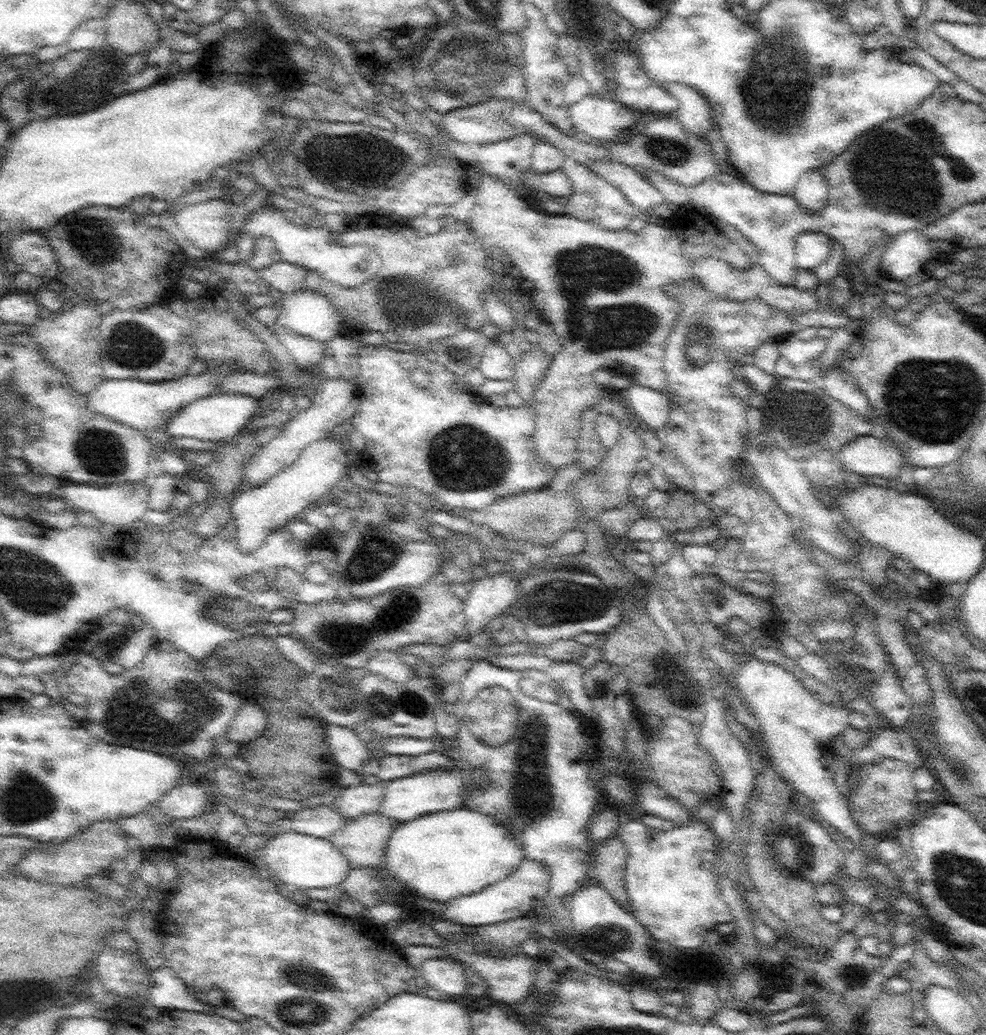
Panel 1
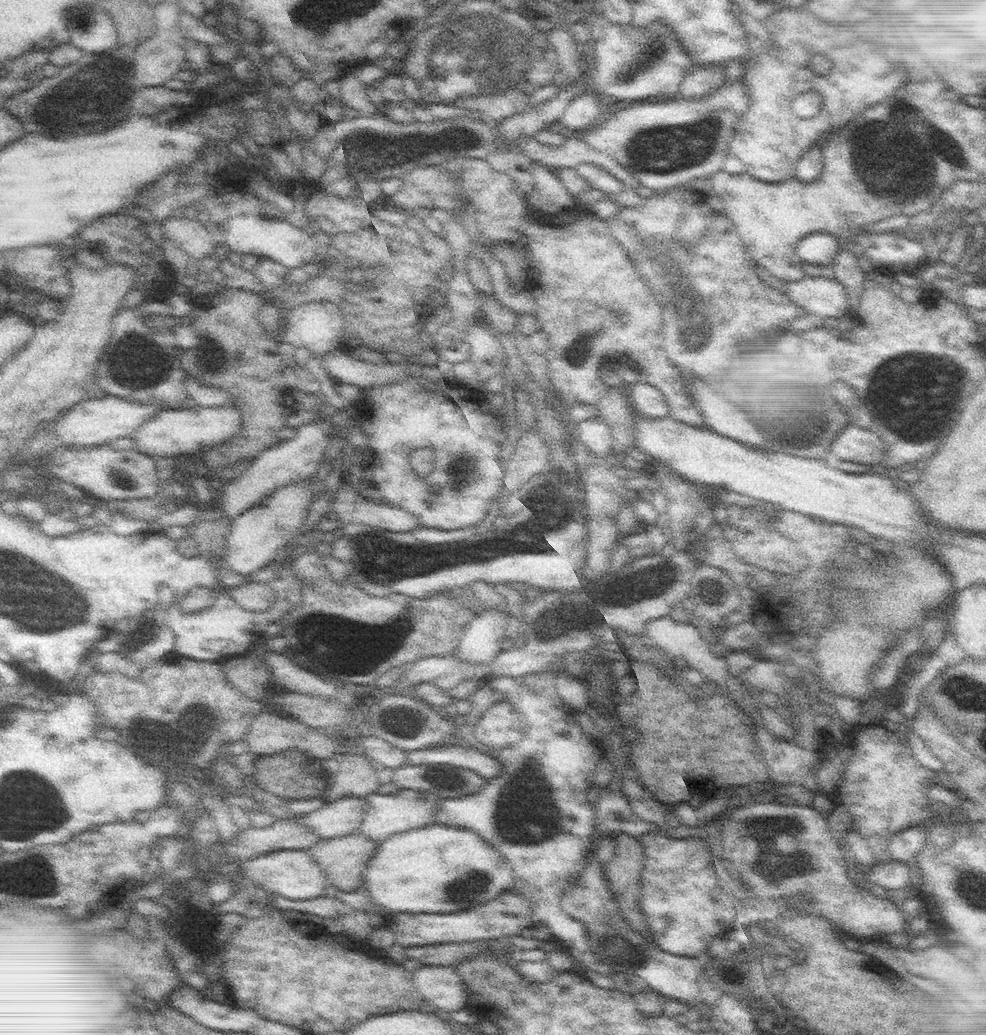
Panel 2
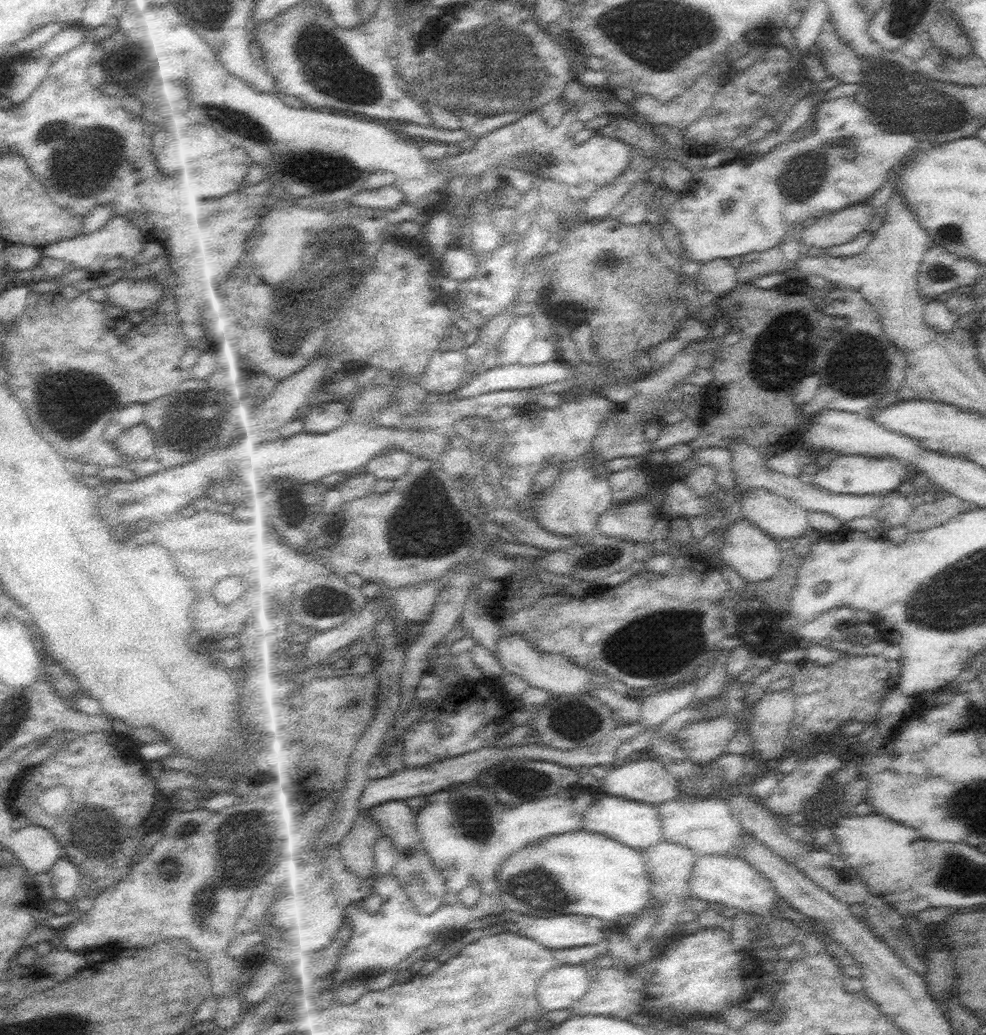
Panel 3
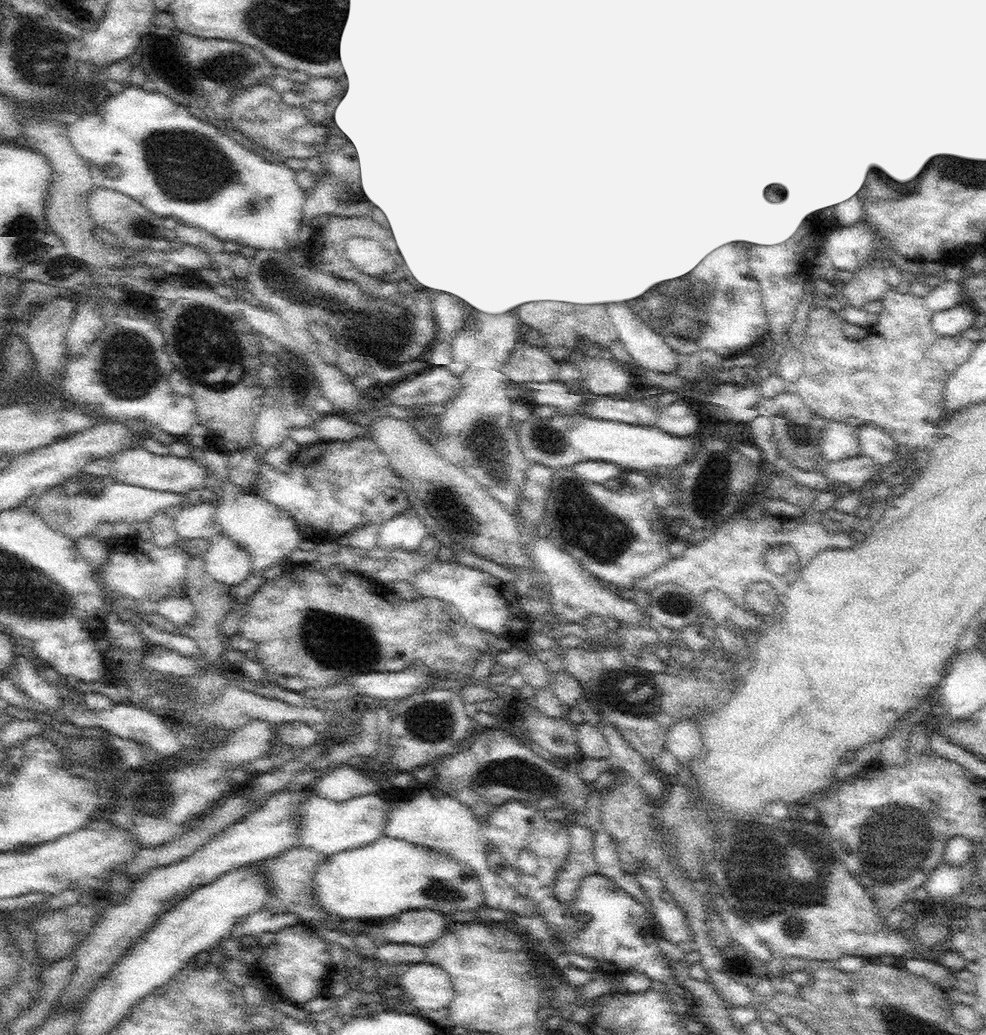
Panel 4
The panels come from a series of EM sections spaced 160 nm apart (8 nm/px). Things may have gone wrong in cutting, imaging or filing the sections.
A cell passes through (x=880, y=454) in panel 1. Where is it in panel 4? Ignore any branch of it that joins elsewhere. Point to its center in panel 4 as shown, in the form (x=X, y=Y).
(x=840, y=444)

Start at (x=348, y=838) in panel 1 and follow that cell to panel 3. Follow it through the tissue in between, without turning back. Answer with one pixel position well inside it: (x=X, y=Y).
(x=669, y=865)

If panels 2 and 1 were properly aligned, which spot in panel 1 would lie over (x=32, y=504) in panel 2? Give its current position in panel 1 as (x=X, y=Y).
(x=27, y=495)

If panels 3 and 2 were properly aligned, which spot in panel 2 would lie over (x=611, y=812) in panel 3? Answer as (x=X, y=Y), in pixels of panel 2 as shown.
(x=380, y=815)

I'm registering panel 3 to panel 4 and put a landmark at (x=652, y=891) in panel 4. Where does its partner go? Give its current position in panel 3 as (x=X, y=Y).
(x=342, y=895)

